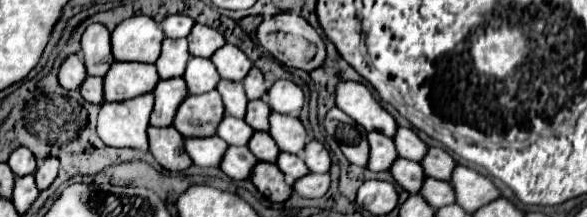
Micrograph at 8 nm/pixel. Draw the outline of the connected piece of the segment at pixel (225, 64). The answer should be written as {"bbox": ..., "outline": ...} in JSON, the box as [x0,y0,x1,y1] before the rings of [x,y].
{"bbox":[211,43,253,81],"outline":[[[229,43],[223,45],[219,51],[215,51],[215,55],[211,55],[211,61],[219,69],[219,75],[229,81],[241,81],[253,67],[247,55],[239,47]]]}

